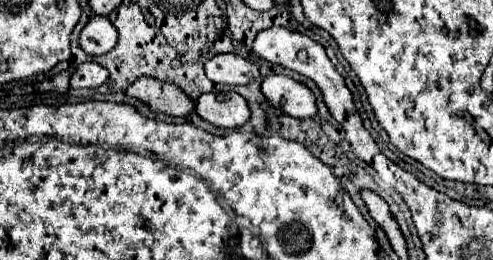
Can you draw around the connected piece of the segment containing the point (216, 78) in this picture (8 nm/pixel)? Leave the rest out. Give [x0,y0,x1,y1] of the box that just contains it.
[204,54,260,84]

